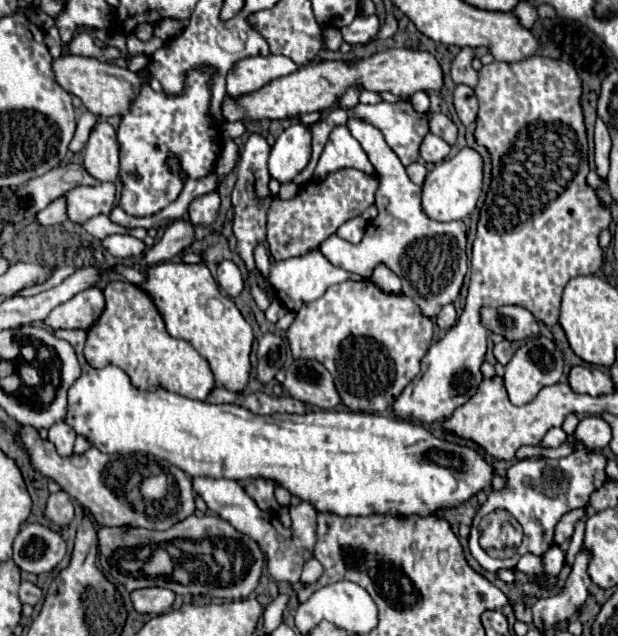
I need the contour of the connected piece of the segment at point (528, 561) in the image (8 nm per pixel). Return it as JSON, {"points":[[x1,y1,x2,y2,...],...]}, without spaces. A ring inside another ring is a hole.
{"points":[[522,555,518,565,516,565,516,569,526,573,526,575,542,575,544,573,542,559,538,555]]}

